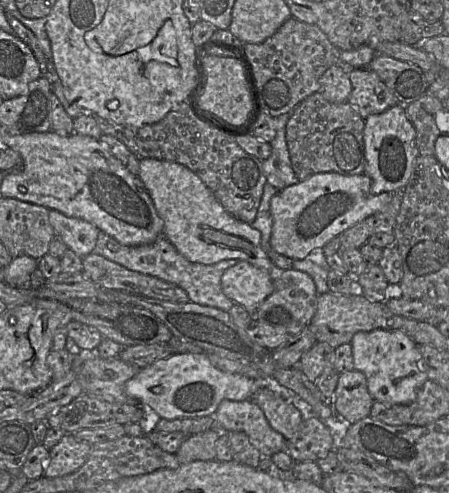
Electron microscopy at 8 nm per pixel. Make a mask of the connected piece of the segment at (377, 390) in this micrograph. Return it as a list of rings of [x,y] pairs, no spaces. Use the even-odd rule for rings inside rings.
[[[374,329],[356,332],[351,339],[354,369],[361,371],[366,378],[370,395],[376,401],[386,404],[410,404],[418,390],[428,379],[421,367],[422,355],[418,345],[401,330]]]

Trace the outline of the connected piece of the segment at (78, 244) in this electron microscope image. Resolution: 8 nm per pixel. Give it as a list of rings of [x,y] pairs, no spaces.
[[[49,210],[49,219],[55,234],[62,238],[68,249],[81,258],[93,253],[100,231],[98,227],[57,210]]]

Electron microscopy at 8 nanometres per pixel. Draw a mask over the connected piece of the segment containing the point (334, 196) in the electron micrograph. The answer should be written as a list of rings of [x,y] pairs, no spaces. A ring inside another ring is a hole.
[[[320,172],[285,187],[271,199],[273,226],[270,245],[277,253],[293,260],[302,260],[320,252],[330,240],[390,203],[392,193],[375,194],[371,184],[366,173]]]

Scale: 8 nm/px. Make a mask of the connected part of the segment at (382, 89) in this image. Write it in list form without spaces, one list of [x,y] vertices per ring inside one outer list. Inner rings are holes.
[[[356,67],[349,73],[352,91],[348,102],[364,118],[386,111],[399,104],[398,99],[378,74],[366,67]]]

